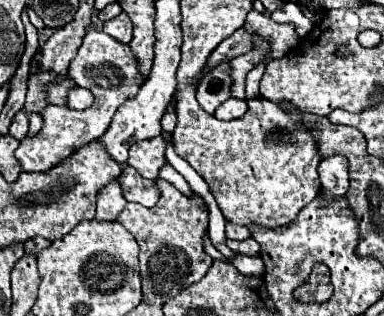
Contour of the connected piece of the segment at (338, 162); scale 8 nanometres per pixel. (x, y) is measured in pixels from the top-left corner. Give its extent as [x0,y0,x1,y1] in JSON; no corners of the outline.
[318,155,348,195]

